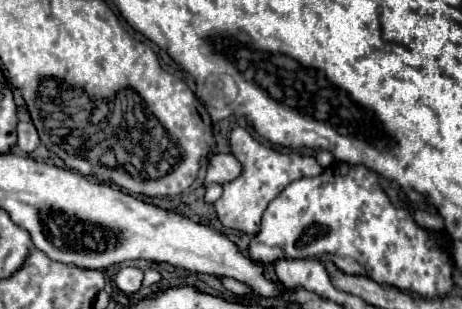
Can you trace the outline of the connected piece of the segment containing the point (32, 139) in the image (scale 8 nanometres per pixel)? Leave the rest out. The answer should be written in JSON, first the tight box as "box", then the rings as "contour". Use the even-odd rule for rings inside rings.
{"box":[18,122,40,154],"contour":[[[18,122],[18,148],[26,154],[34,152],[36,146],[40,144],[38,132],[32,122]]]}

